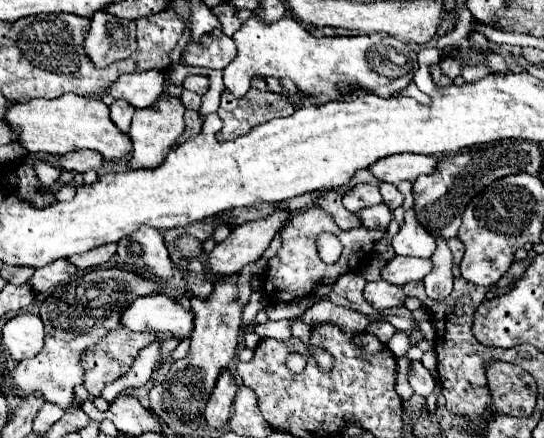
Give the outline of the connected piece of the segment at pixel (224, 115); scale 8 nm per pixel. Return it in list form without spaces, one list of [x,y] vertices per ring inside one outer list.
[[[251,88],[245,98],[235,98],[229,90],[225,90],[221,94],[221,106],[219,106],[219,118],[223,120],[223,128],[217,132],[217,140],[235,140],[235,138],[247,134],[249,130],[253,130],[255,126],[269,122],[271,118],[291,116],[293,112],[295,112],[295,108],[283,96],[273,94],[273,92],[259,92],[259,90]]]

